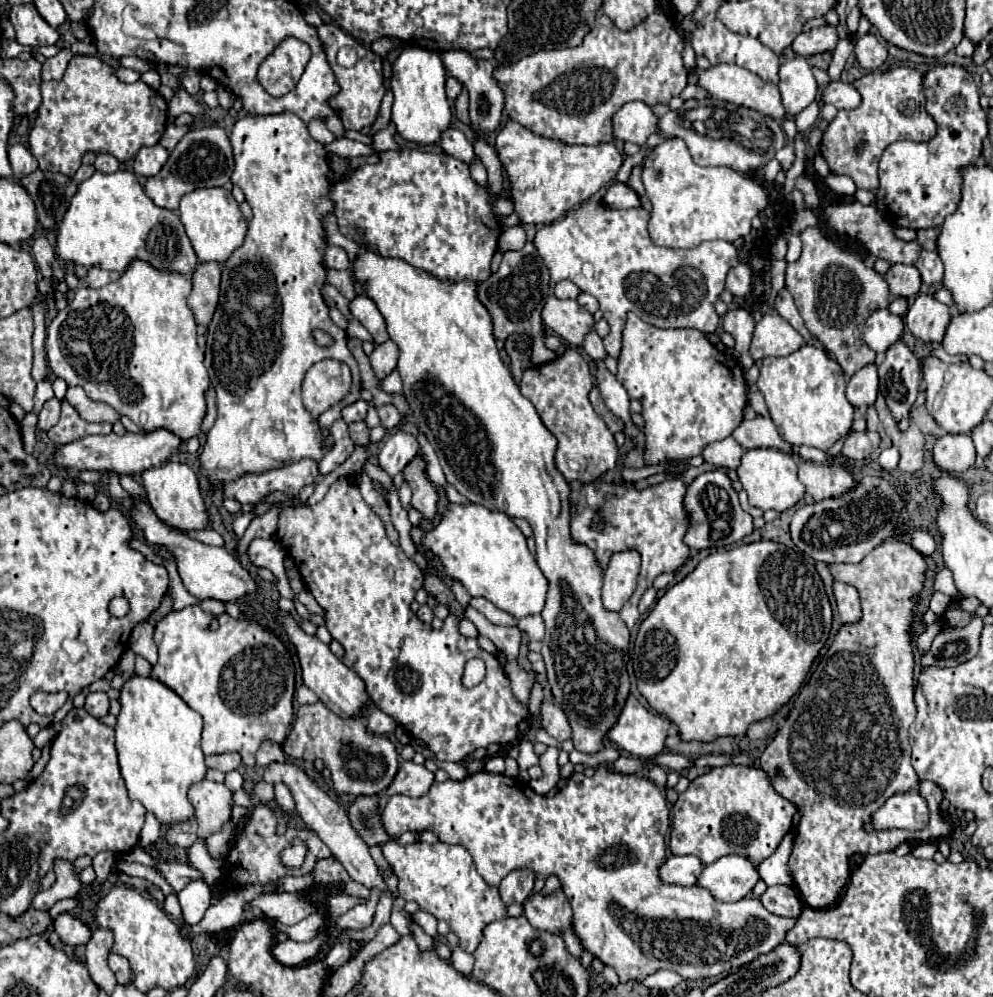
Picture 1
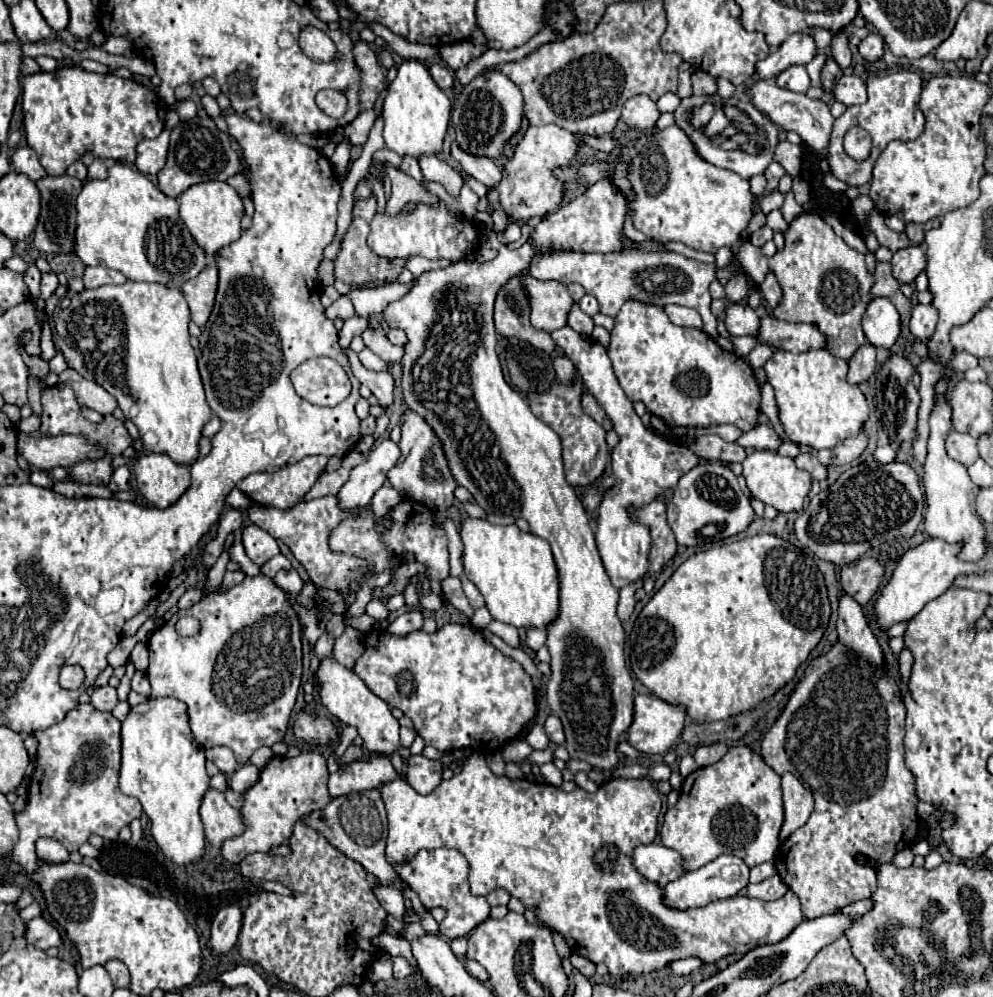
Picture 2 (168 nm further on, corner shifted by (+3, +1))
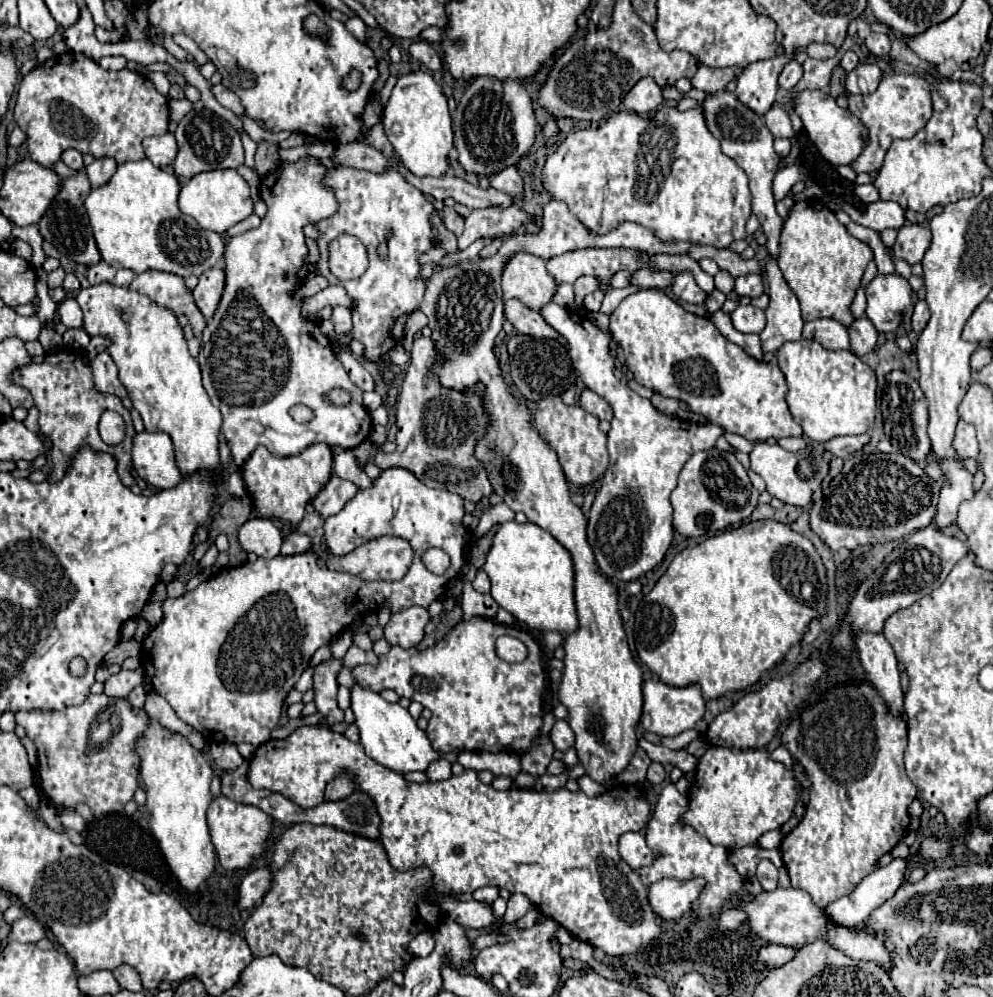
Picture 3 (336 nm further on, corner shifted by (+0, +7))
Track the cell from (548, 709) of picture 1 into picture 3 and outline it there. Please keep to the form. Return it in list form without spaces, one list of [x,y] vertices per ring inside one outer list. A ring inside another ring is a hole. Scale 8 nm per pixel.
[[[557,721],[551,729],[551,741],[555,745],[555,749],[559,749],[561,753],[565,753],[567,749],[571,749],[575,745],[575,733],[571,731],[567,721]]]

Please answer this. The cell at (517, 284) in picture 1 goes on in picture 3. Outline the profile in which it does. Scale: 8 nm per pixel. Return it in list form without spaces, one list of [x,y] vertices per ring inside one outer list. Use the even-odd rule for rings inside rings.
[[[509,299],[505,303],[505,317],[513,323],[515,331],[531,335],[531,337],[541,337],[541,339],[557,339],[559,333],[541,317],[539,311],[531,311],[517,299]]]

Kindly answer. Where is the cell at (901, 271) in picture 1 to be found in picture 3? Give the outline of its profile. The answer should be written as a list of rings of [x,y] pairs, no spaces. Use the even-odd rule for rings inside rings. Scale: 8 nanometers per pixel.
[[[907,223],[899,229],[897,241],[893,245],[893,253],[901,259],[905,259],[909,265],[919,263],[929,249],[931,243],[931,231],[929,227],[917,225],[917,223]]]

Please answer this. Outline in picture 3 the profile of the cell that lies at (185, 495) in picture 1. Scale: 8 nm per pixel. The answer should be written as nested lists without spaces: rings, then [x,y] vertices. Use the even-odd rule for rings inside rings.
[[[141,431],[133,437],[133,467],[155,489],[171,489],[183,475],[175,465],[171,437],[163,431]]]

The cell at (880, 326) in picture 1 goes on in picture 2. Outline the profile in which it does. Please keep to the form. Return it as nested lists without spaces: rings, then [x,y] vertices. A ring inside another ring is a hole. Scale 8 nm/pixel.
[[[876,297],[862,317],[862,329],[874,347],[890,349],[900,337],[900,315],[888,299]]]

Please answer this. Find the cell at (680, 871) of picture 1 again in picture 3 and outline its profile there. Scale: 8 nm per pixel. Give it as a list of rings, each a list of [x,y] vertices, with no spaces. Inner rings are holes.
[[[623,833],[619,839],[619,855],[631,869],[651,865],[655,853],[649,849],[643,833]]]

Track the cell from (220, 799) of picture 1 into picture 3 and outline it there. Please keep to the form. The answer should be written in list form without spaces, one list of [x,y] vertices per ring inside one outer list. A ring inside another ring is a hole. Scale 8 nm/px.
[[[217,797],[213,799],[209,811],[207,811],[207,821],[211,829],[211,839],[217,849],[219,863],[225,869],[245,869],[249,867],[255,859],[259,859],[267,847],[267,839],[273,831],[273,819],[261,811],[255,805],[243,805],[235,803],[227,797]]]

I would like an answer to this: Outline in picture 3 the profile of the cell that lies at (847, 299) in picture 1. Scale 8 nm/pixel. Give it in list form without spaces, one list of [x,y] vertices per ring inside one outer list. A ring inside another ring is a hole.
[[[803,199],[793,205],[785,219],[779,247],[779,269],[801,303],[803,319],[831,317],[849,327],[853,321],[849,305],[855,299],[867,263],[873,259],[871,247],[855,239],[819,199]]]

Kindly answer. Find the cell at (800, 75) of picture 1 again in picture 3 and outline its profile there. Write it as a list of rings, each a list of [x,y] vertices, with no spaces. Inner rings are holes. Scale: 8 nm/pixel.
[[[791,59],[791,61],[783,67],[783,71],[781,71],[781,75],[779,75],[779,87],[781,87],[781,89],[791,89],[791,87],[795,87],[797,81],[801,79],[801,75],[803,75],[803,67],[801,67],[795,59]]]

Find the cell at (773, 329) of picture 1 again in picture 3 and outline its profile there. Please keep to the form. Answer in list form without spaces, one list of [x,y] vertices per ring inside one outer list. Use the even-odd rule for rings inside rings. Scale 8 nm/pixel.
[[[815,319],[805,323],[803,337],[819,341],[825,349],[851,349],[847,327],[835,319]]]

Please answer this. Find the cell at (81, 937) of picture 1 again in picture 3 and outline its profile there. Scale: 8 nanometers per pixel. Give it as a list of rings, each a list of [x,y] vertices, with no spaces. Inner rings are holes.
[[[25,915],[25,917],[11,923],[11,939],[13,941],[35,943],[43,937],[45,937],[45,929],[33,915]]]

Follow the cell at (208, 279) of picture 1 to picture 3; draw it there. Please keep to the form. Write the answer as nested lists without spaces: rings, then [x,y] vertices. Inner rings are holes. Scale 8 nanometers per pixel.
[[[213,267],[199,277],[197,287],[193,289],[193,297],[199,311],[205,315],[207,321],[213,317],[221,301],[223,289],[225,289],[225,271],[221,267]]]

